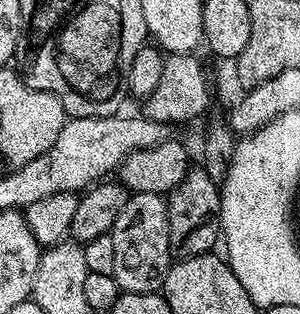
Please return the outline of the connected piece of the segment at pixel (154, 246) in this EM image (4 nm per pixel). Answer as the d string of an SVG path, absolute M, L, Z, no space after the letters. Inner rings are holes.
M159 193L131 194L110 234L114 243L112 277L125 293L155 293L161 288L174 260L168 234L168 206Z

